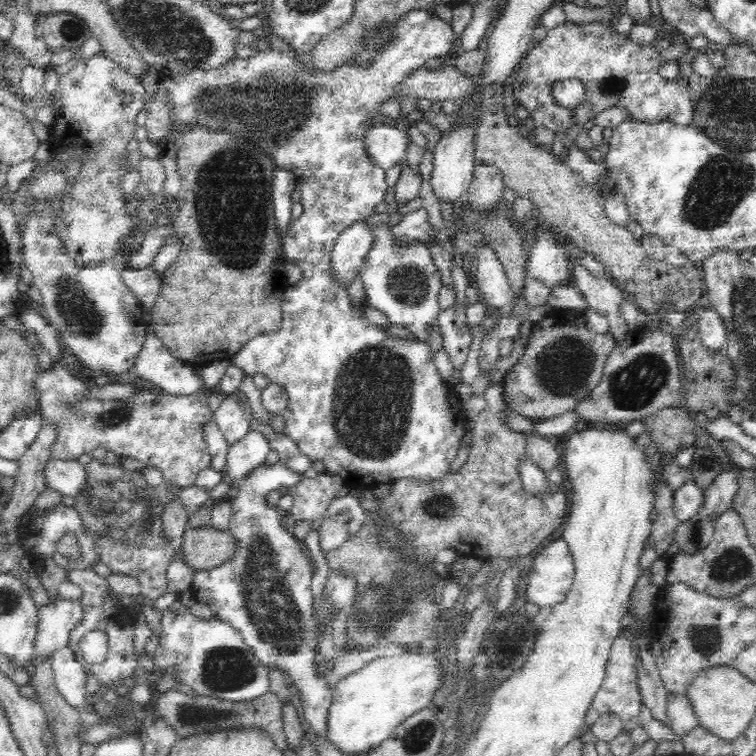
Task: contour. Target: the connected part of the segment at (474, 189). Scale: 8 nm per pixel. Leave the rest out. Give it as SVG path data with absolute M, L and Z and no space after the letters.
M474 164L474 178L466 192L466 200L472 204L472 208L478 210L492 210L502 204L504 200L504 176L500 168L488 166L488 164Z

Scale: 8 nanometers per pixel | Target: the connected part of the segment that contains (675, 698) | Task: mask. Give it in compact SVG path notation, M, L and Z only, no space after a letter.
M670 694L668 696L668 724L672 728L672 732L682 740L692 728L698 726L698 718L692 710L692 702L688 696L682 694Z

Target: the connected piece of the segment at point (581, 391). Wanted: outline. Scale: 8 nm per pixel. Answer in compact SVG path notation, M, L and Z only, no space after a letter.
M580 310L546 314L528 338L526 350L518 364L504 376L504 400L508 408L520 416L542 420L562 416L574 410L602 380L604 366L616 348L610 334L594 334L588 330Z

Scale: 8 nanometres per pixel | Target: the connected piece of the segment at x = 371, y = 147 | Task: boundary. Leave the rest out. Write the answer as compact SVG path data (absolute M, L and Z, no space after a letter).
M374 126L364 134L364 144L372 162L384 170L406 166L406 148L410 144L408 130L402 126Z

